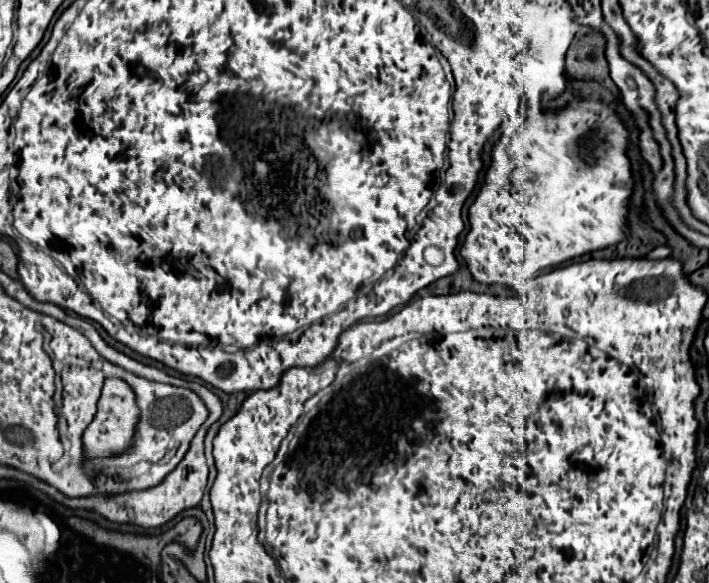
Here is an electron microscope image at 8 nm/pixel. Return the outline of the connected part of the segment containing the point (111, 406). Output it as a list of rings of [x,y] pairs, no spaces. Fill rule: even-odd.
[[[108,378],[102,388],[102,396],[98,400],[98,416],[94,416],[94,420],[90,422],[90,428],[86,428],[86,432],[84,432],[86,456],[88,458],[112,456],[112,454],[122,452],[130,442],[136,420],[138,420],[138,406],[136,406],[132,388],[118,378]]]

